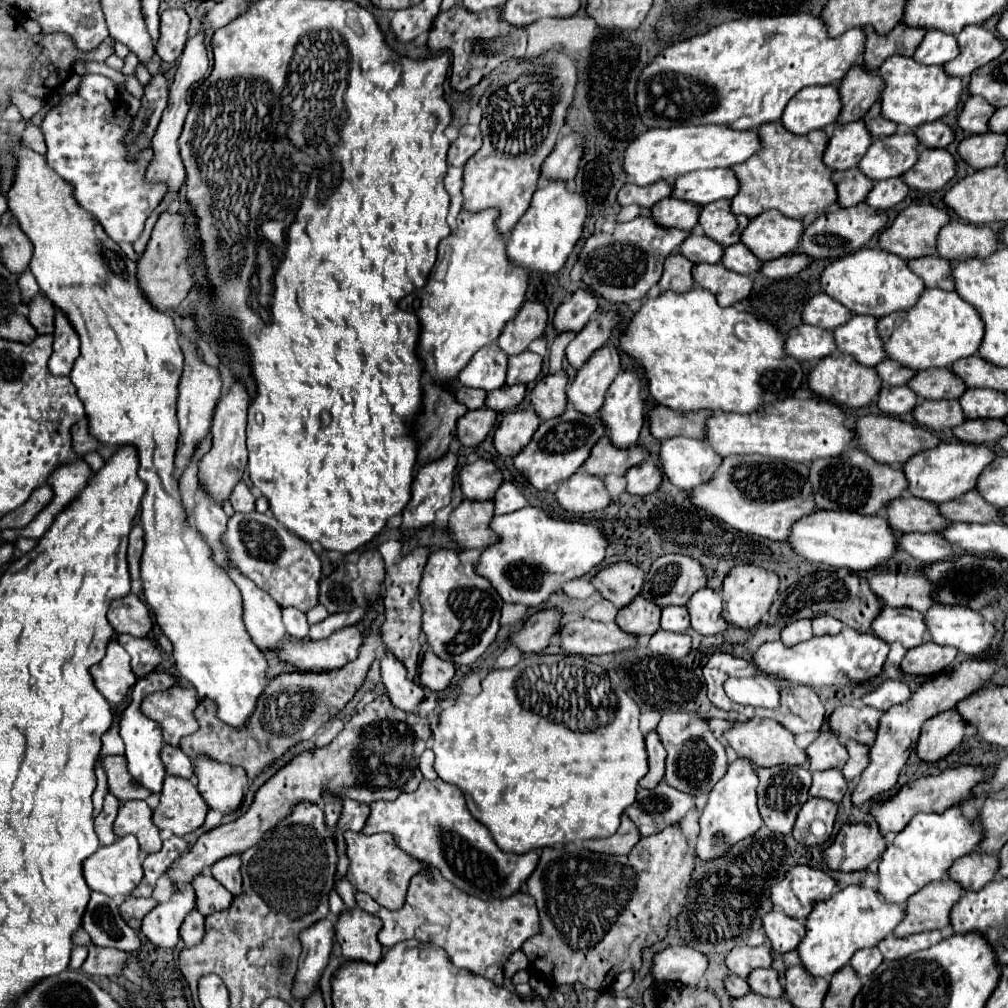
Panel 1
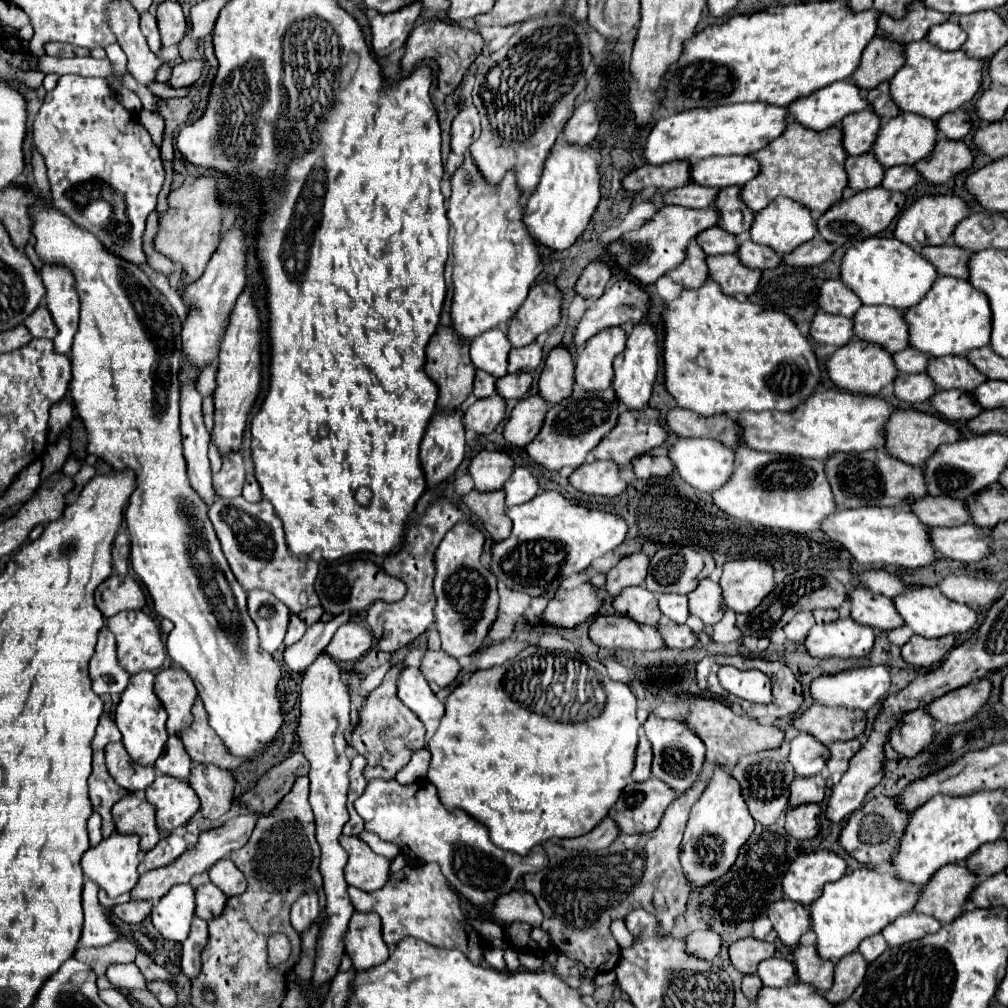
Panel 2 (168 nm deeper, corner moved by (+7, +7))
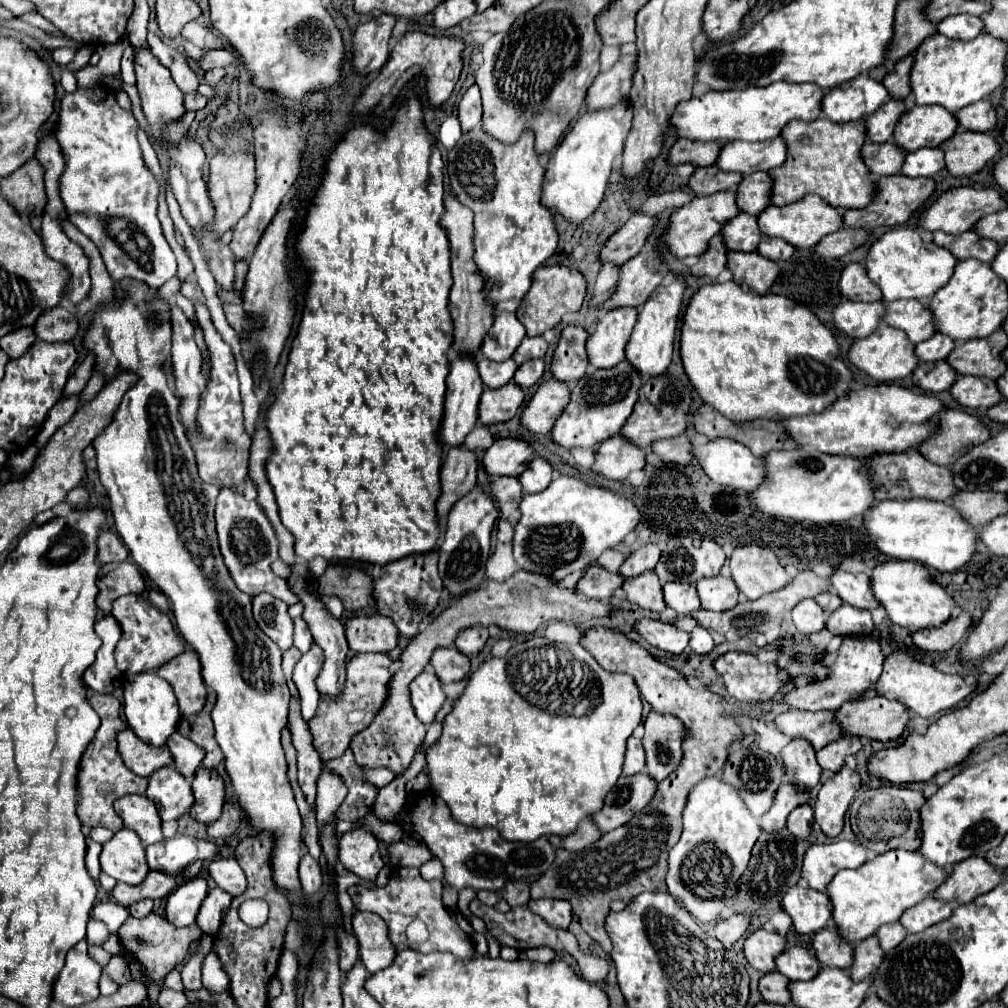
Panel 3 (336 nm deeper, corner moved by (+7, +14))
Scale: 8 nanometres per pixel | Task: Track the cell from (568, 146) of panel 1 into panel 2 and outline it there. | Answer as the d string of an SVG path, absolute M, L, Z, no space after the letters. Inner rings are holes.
M585 100L581 106L575 108L575 114L567 122L563 134L571 144L589 144L599 132L599 112L595 102Z

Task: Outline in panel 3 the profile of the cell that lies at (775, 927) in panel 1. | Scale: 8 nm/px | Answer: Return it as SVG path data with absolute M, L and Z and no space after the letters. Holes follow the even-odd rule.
M795 885L785 893L783 911L793 919L793 927L799 935L817 933L831 919L829 897L807 887L803 889L801 885Z

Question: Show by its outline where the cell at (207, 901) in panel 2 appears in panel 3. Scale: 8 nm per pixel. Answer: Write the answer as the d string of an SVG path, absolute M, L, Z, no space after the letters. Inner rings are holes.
M209 887L207 897L203 899L203 903L199 907L199 915L197 915L199 929L203 933L215 935L219 925L221 925L221 921L223 921L223 915L229 909L229 903L231 903L231 895L229 893L225 893L219 887Z

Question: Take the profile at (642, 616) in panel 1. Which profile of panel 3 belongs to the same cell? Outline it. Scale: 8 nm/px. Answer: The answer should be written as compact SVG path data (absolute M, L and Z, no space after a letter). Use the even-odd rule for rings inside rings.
M653 571L633 577L633 579L631 577L625 579L623 589L627 593L627 601L631 601L643 609L649 609L653 613L661 613L665 609L661 583Z

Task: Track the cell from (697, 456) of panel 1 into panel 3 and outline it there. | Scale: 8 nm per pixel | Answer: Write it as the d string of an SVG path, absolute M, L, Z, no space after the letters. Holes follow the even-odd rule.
M709 439L707 443L693 445L691 453L693 453L695 463L717 485L751 491L751 489L755 489L755 485L759 485L759 481L763 481L763 459L755 457L745 445L741 445L733 439Z

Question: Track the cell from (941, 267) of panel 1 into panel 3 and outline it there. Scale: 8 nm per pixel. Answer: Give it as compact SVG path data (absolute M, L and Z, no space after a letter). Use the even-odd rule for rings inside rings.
M935 231L933 233L933 243L939 247L945 247L951 251L951 255L957 261L965 261L965 259L977 259L981 263L991 263L999 245L995 241L987 241L981 239L979 235L975 235L973 231L965 231L961 235L945 235Z

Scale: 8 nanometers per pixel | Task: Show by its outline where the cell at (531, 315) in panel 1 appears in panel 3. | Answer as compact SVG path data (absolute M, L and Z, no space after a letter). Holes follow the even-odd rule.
M563 265L539 267L533 273L533 283L531 283L529 293L523 297L521 307L515 313L517 319L527 329L527 337L543 335L543 331L553 329L565 313L579 311L581 303L583 303L583 297L585 297L585 289L587 289L587 281L579 271L571 271L569 267L563 267Z

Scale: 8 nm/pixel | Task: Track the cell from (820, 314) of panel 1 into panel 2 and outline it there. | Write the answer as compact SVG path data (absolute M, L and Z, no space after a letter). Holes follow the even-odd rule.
M827 280L821 286L819 306L827 314L853 318L855 312L863 306L863 302L859 300L859 296L849 292L849 288L843 284L843 280Z

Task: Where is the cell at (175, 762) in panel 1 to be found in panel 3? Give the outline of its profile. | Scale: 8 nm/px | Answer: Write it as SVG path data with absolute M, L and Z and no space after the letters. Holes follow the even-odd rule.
M173 733L169 739L167 739L167 747L173 755L173 763L175 763L175 769L187 779L187 781L193 781L193 775L195 775L195 769L201 765L203 761L203 749L199 745L195 745L191 739L183 737L181 733Z

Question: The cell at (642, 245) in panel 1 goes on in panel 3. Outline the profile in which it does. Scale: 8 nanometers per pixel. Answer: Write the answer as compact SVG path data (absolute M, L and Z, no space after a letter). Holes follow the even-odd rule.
M723 191L723 193L709 195L709 197L695 197L691 203L687 203L687 205L679 207L677 211L673 211L673 215L669 219L669 227L661 235L661 243L677 259L691 257L691 255L701 255L707 249L707 241L713 235L717 235L721 231L721 227L731 217L735 217L737 213L739 213L739 209L735 205L735 191L727 191L727 193Z

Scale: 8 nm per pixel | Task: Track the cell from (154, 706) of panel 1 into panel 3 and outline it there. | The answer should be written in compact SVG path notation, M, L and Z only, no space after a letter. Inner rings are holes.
M185 651L167 661L157 669L157 675L163 677L173 687L179 703L179 713L183 717L195 715L203 709L207 689L201 679L199 659L195 657L193 651Z

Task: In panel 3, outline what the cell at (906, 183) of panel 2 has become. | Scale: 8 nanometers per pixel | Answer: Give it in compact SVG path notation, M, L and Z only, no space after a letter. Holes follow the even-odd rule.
M917 149L915 153L905 155L901 175L905 177L931 177L943 169L943 151L941 149Z

